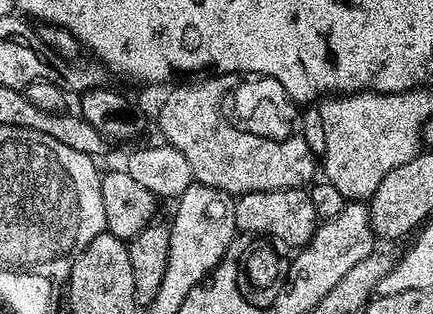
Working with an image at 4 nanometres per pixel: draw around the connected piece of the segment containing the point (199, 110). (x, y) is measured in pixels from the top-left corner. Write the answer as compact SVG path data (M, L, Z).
M215 73L194 82L197 84L193 87L177 88L159 107L159 131L163 134L160 136L189 161L196 183L221 189L229 196L290 187L306 188L317 175L317 157L308 143L275 147L275 143L263 143L263 139L251 139L251 135L239 135L239 131L223 127L223 119L215 115L215 103L228 95L239 81L238 74Z

